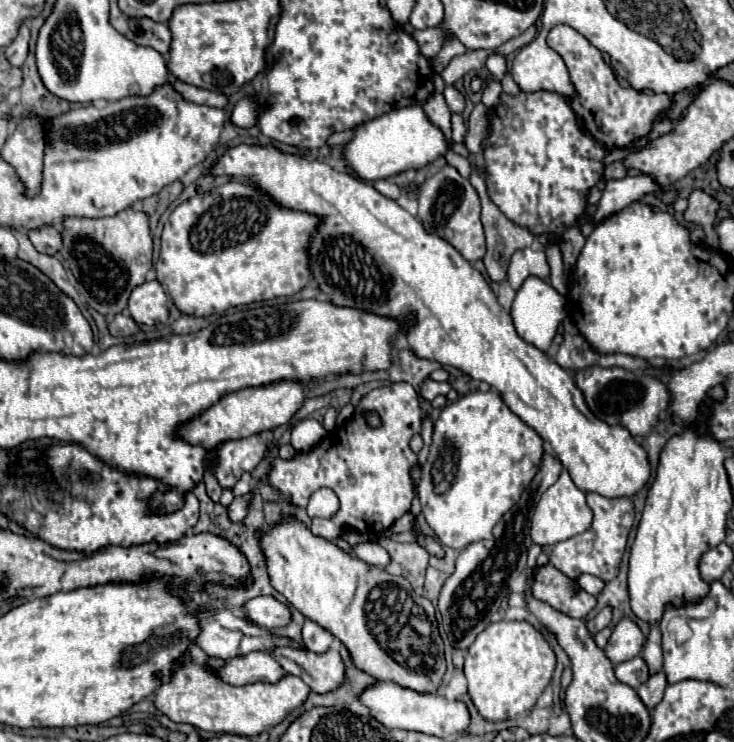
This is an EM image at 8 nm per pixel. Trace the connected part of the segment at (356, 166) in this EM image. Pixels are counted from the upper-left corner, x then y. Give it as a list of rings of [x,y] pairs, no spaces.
[[[406,106],[392,110],[388,114],[382,114],[374,120],[368,120],[354,128],[352,140],[344,146],[344,160],[354,170],[354,174],[366,182],[382,180],[398,176],[406,170],[420,170],[440,156],[444,156],[448,150],[452,150],[461,156],[468,157],[468,150],[463,143],[450,144],[440,128],[436,128],[422,106]]]

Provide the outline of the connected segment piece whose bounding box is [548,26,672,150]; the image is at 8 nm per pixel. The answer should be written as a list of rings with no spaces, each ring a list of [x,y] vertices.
[[[556,26],[548,34],[548,46],[552,46],[566,62],[570,70],[572,84],[578,92],[576,98],[570,98],[572,108],[578,106],[584,108],[586,118],[582,114],[582,122],[588,122],[588,132],[600,140],[608,150],[622,148],[632,140],[638,140],[646,136],[656,120],[658,114],[662,114],[670,102],[672,96],[668,94],[654,94],[654,92],[638,92],[632,88],[620,88],[616,82],[616,76],[612,68],[604,62],[602,54],[576,30],[570,26]]]

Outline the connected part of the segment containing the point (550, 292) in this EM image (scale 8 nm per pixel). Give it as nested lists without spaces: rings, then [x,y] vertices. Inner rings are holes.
[[[528,276],[522,282],[522,286],[516,290],[516,298],[514,298],[512,310],[510,310],[520,338],[526,340],[528,344],[534,344],[540,350],[548,350],[558,324],[568,316],[567,301],[566,296],[556,292],[556,288],[550,282],[536,278],[536,276]]]

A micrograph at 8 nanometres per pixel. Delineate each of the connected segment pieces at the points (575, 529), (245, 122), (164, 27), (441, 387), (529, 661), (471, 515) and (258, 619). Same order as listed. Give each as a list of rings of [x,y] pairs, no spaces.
[[[562,470],[560,478],[542,494],[540,502],[536,504],[536,512],[532,516],[532,540],[542,546],[558,544],[562,540],[586,532],[590,524],[592,524],[592,510],[586,504],[586,494],[572,482],[568,470]]]
[[[242,98],[232,110],[232,122],[240,128],[250,128],[258,118],[258,102],[250,98]]]
[[[128,18],[130,30],[126,32],[126,38],[140,44],[140,46],[150,46],[158,50],[164,58],[168,58],[168,48],[170,48],[170,28],[168,24],[154,22],[150,18]]]
[[[424,380],[420,394],[424,400],[434,400],[438,394],[448,394],[450,382],[434,382],[434,380]]]
[[[500,620],[500,622],[492,622],[488,624],[474,640],[474,644],[468,648],[466,660],[464,660],[464,674],[468,680],[468,694],[474,702],[474,706],[478,708],[478,712],[486,718],[486,720],[508,720],[508,718],[516,718],[518,714],[530,710],[538,696],[544,692],[544,688],[550,684],[552,672],[556,668],[556,654],[550,646],[550,642],[544,638],[544,634],[534,628],[530,622],[526,620]]]
[[[476,390],[458,398],[456,402],[442,408],[434,424],[428,460],[422,466],[418,496],[426,522],[444,546],[458,550],[466,548],[472,542],[492,538],[492,528],[496,526],[496,522],[520,500],[520,494],[536,476],[542,456],[544,440],[516,414],[510,412],[498,392]]]
[[[258,596],[246,602],[246,616],[262,628],[284,628],[292,620],[292,608],[274,596]]]

